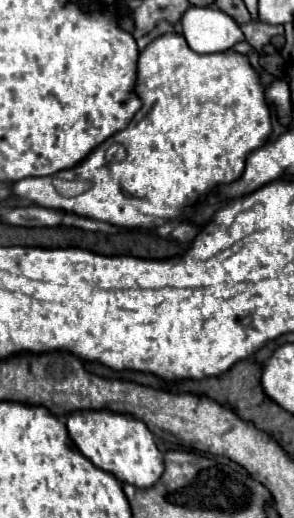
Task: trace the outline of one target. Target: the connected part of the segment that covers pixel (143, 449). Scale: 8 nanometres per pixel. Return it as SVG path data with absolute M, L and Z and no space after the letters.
M81 410L67 418L67 430L79 452L97 468L115 474L117 480L137 488L153 486L163 474L163 454L155 444L149 428L131 414L117 414L111 410Z

